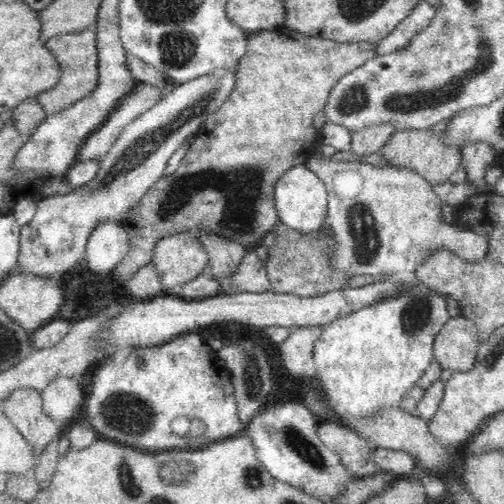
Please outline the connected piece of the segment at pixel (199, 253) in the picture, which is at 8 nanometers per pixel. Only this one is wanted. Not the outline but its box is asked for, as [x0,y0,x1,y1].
[153,232,209,293]

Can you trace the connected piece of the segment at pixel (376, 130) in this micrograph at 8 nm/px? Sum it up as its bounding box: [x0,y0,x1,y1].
[351,122,395,156]

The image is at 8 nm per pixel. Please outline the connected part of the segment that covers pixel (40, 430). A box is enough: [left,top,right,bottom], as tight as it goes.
[2,388,66,457]

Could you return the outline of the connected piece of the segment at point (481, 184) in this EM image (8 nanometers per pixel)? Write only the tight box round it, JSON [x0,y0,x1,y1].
[461,142,496,192]

